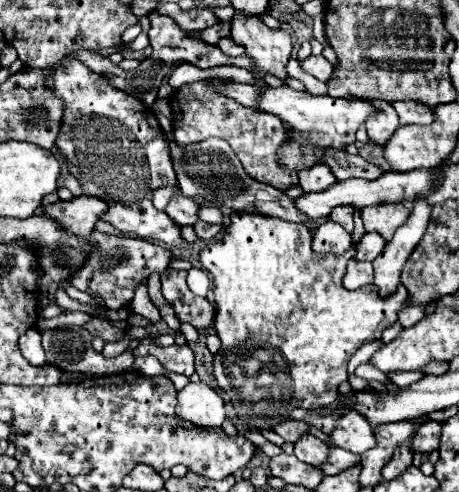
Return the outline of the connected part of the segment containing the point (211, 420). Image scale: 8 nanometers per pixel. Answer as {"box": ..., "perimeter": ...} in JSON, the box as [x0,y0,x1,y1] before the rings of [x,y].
{"box":[176,381,226,427],"perimeter":[[[190,381],[182,391],[176,393],[176,397],[176,415],[186,421],[212,427],[222,425],[226,419],[222,397],[204,381]]]}

